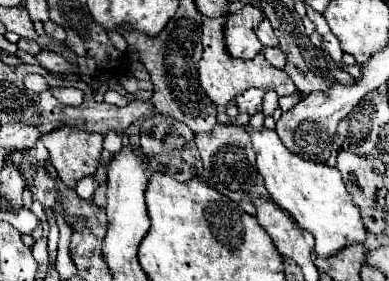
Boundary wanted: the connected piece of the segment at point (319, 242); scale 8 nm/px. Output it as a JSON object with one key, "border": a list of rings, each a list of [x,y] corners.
{"border":[[[244,125],[244,131],[252,139],[252,147],[256,151],[256,167],[264,177],[264,185],[272,199],[288,211],[288,215],[298,223],[298,227],[310,231],[316,239],[316,253],[320,257],[328,257],[348,247],[350,243],[362,243],[366,229],[360,219],[360,211],[354,205],[350,193],[344,187],[340,171],[326,163],[306,161],[296,153],[288,151],[274,129],[262,127],[256,131],[252,125]]]}

